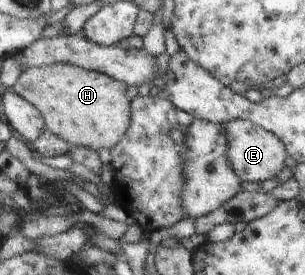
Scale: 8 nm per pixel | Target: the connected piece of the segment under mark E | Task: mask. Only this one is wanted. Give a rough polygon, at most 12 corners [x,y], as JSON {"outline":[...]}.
{"outline":[[247,119],[221,123],[241,181],[263,183],[285,169],[278,135]]}

